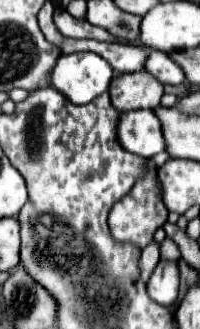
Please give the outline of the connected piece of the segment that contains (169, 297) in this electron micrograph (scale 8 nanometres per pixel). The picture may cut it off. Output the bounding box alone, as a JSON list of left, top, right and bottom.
[146,262,178,306]

